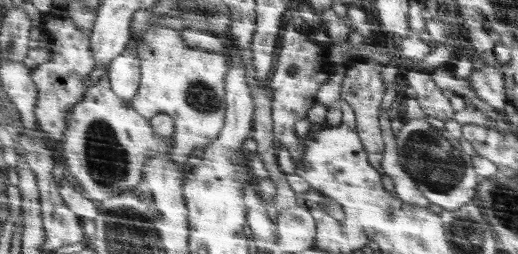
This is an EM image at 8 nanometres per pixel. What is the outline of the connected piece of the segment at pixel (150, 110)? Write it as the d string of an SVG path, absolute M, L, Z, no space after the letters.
M167 26L150 29L139 38L139 59L142 63L142 84L139 93L132 101L135 109L145 117L152 118L160 113L168 113L177 122L176 146L172 157L181 165L185 165L198 148L207 148L215 143L226 128L229 104L226 101L226 81L230 73L229 59L219 53L211 53L207 49L199 49L185 43L182 32Z

